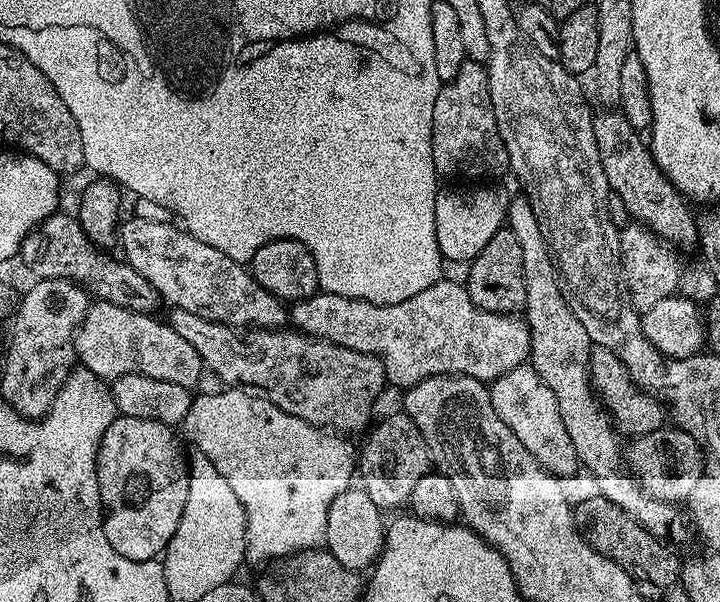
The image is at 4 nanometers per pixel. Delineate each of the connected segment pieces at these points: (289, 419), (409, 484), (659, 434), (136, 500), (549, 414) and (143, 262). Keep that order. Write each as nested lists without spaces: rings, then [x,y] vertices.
[[[228,386],[220,391],[224,392],[208,392],[193,399],[182,425],[183,439],[188,439],[201,452],[199,455],[226,478],[230,489],[238,496],[238,502],[245,508],[248,521],[247,559],[271,562],[307,548],[321,547],[330,502],[334,502],[334,498],[338,498],[338,494],[345,492],[353,483],[354,448],[344,441],[347,439],[343,435],[316,428],[302,418],[286,414],[263,394],[240,386]]]
[[[397,410],[381,424],[373,423],[364,438],[364,445],[358,448],[358,476],[359,479],[360,476],[364,479],[364,492],[370,494],[370,498],[374,498],[381,510],[388,510],[392,500],[401,506],[407,505],[410,492],[414,490],[418,480],[430,471],[428,447],[418,426],[414,426],[407,412]]]
[[[665,426],[645,436],[635,437],[626,448],[626,468],[645,492],[666,504],[686,502],[698,490],[704,473],[704,448],[681,428]]]
[[[117,415],[114,422],[110,422],[110,430],[100,443],[98,458],[96,459],[96,473],[98,474],[98,490],[100,503],[104,506],[104,529],[106,542],[122,554],[122,558],[130,558],[134,562],[148,562],[161,555],[167,544],[174,537],[175,530],[182,519],[186,508],[188,480],[190,466],[184,461],[184,452],[180,449],[181,441],[169,425],[154,422],[150,418],[130,418]]]
[[[521,366],[502,374],[491,381],[492,405],[498,410],[498,418],[514,430],[518,442],[534,454],[536,461],[551,476],[569,478],[581,467],[574,442],[570,442],[570,434],[566,434],[566,426],[562,426],[562,414],[558,414],[558,402],[554,402],[554,394],[542,378],[530,366]]]
[[[125,219],[118,229],[118,248],[124,251],[126,263],[154,286],[165,305],[190,310],[198,318],[210,318],[237,330],[283,329],[289,323],[282,301],[266,291],[241,261],[226,258],[222,250],[198,242],[198,238],[175,223]]]

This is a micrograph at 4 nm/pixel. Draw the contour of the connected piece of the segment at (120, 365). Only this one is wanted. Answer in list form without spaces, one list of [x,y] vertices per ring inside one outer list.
[[[97,299],[89,303],[88,313],[76,332],[77,361],[105,382],[141,372],[150,378],[162,378],[183,388],[195,389],[200,375],[206,372],[198,350],[194,350],[194,346],[190,346],[182,334],[174,331],[171,324],[156,318],[146,312],[135,312],[111,304],[108,300]]]

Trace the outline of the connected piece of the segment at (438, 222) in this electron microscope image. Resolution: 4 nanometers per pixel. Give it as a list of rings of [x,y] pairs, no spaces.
[[[460,186],[464,188],[441,187],[436,193],[434,202],[434,230],[438,238],[438,250],[445,261],[464,260],[470,262],[498,234],[500,228],[505,227],[508,219],[509,193],[506,194],[500,188],[488,188],[492,186]]]

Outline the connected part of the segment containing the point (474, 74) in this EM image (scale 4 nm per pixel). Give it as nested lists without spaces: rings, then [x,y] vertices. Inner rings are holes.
[[[467,59],[454,74],[454,78],[441,83],[440,93],[434,102],[434,122],[432,123],[432,157],[437,173],[444,176],[461,176],[464,182],[488,182],[491,176],[500,176],[509,171],[510,157],[500,137],[498,122],[494,118],[494,102],[490,102],[488,70],[481,61]]]

